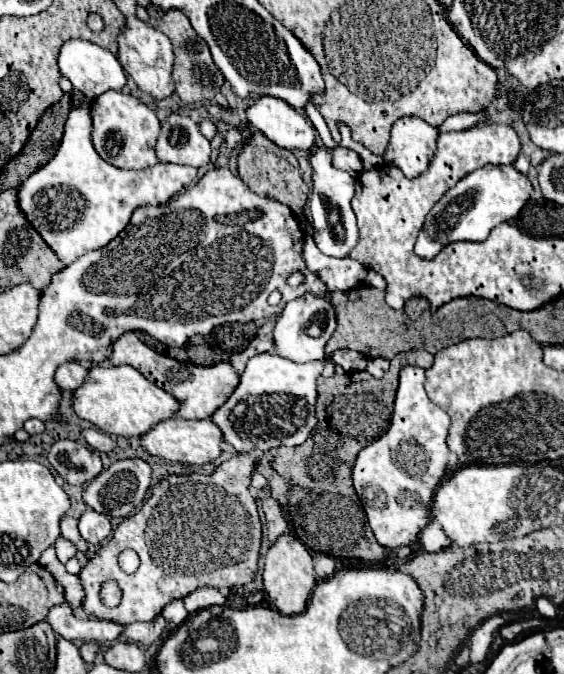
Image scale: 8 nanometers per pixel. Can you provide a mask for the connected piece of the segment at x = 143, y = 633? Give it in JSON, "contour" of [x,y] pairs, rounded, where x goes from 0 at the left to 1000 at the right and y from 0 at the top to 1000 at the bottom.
{"contour":[[[280,914],[280,917],[266,920],[266,923],[238,923],[238,926],[227,926],[223,935],[220,935],[220,944],[227,950],[248,953],[255,958],[266,958],[273,950],[280,950],[291,941],[291,932],[294,932],[294,920],[287,914]]]}

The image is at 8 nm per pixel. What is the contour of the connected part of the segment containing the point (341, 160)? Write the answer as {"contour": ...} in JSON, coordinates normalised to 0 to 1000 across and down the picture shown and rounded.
{"contour":[[[596,220],[592,223],[592,246],[603,249],[603,252],[621,255],[624,261],[638,261],[642,258],[638,231],[621,220]]]}

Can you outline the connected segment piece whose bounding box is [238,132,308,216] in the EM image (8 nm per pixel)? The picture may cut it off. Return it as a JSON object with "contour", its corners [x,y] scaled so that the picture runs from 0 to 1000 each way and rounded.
{"contour":[[[447,196],[447,202],[436,208],[436,214],[426,220],[422,231],[422,255],[433,273],[450,282],[461,291],[486,294],[500,303],[507,303],[525,320],[535,318],[535,309],[543,303],[546,291],[546,276],[539,273],[532,252],[528,252],[528,237],[511,220],[493,220],[482,208],[465,202],[465,196]]]}

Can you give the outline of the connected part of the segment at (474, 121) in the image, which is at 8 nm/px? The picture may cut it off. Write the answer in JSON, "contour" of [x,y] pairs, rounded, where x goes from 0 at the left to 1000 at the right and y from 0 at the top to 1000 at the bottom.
{"contour":[[[848,163],[848,166],[812,166],[805,172],[794,172],[777,193],[780,196],[823,196],[833,190],[844,190],[851,181],[862,178],[862,166]]]}

